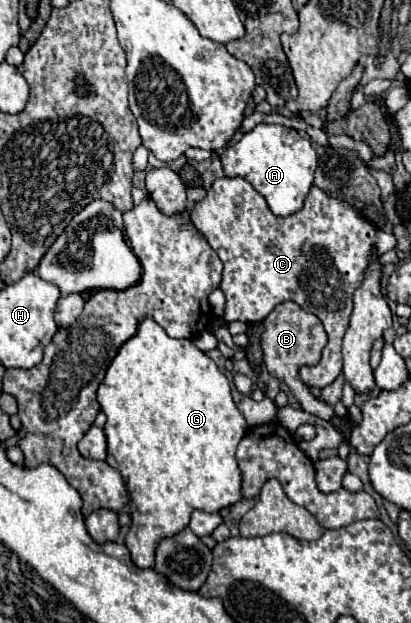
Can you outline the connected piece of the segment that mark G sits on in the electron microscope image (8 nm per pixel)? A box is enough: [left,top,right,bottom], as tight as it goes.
[98,320,248,568]

